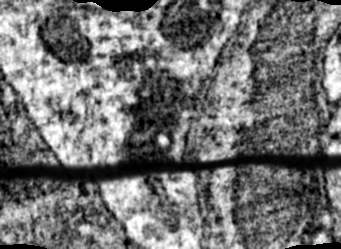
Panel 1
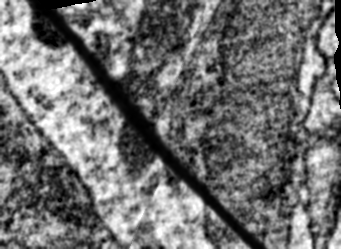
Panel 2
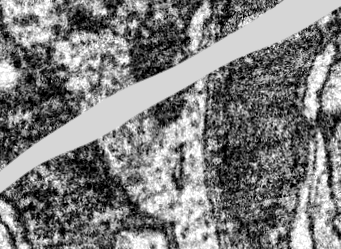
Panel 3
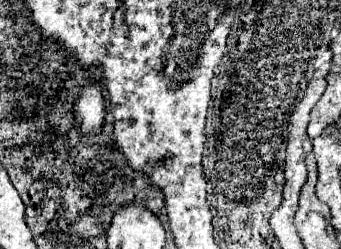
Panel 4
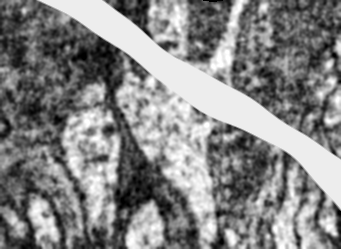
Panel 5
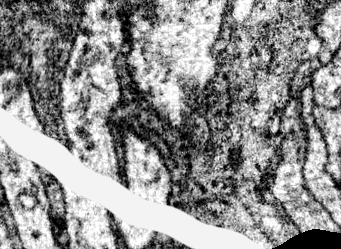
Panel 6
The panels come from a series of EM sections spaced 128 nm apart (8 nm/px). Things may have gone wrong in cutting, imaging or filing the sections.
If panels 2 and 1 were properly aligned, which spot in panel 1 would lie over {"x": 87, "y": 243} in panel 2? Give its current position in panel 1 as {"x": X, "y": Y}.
{"x": 99, "y": 215}

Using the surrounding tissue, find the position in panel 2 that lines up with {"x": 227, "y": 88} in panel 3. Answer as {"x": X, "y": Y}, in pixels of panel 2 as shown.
{"x": 208, "y": 90}

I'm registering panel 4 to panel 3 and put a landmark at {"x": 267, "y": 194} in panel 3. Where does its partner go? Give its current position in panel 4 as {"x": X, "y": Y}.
{"x": 261, "y": 197}

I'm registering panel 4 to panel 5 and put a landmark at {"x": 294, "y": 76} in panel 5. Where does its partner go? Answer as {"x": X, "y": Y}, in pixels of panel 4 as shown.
{"x": 279, "y": 74}

